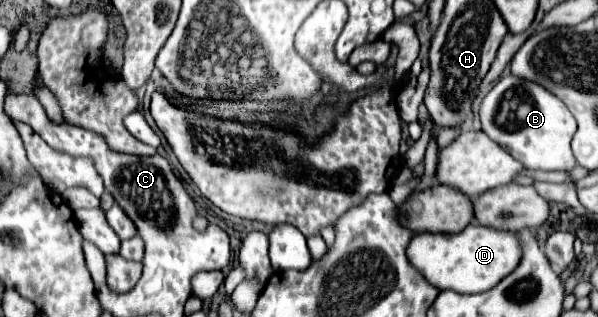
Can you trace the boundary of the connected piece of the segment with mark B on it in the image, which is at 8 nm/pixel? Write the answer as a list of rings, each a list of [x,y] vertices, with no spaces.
[[[516,76],[500,78],[486,94],[480,106],[482,130],[498,142],[512,158],[530,170],[572,170],[576,160],[570,150],[570,140],[576,132],[576,120],[566,104],[536,82]]]

